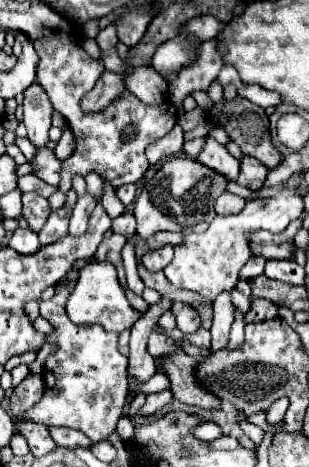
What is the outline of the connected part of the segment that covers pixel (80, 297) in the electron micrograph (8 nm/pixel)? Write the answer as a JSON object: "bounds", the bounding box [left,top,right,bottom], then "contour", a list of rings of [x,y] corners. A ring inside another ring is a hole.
{"bounds":[66,261,142,333],"contour":[[[108,261],[104,263],[88,263],[86,267],[80,269],[80,279],[72,291],[72,295],[68,297],[66,303],[66,311],[68,317],[82,325],[82,323],[100,323],[104,325],[106,331],[114,331],[114,333],[122,333],[124,329],[130,329],[142,315],[128,303],[124,289],[118,283],[118,275],[116,275],[116,267]]]}

